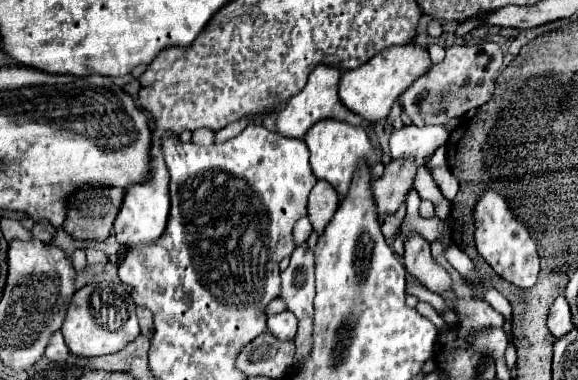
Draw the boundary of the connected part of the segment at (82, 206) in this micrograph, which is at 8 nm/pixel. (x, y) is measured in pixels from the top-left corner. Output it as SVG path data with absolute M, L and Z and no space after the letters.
M83 188L67 204L65 232L77 240L105 240L121 208L123 188Z

